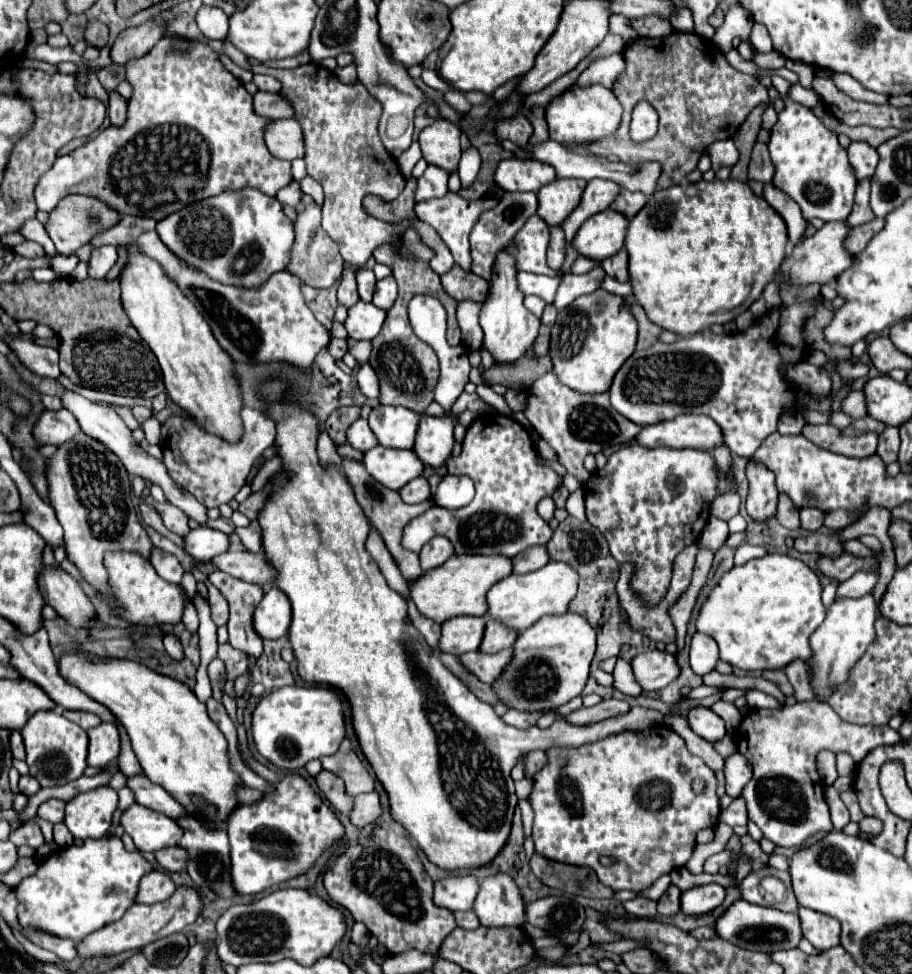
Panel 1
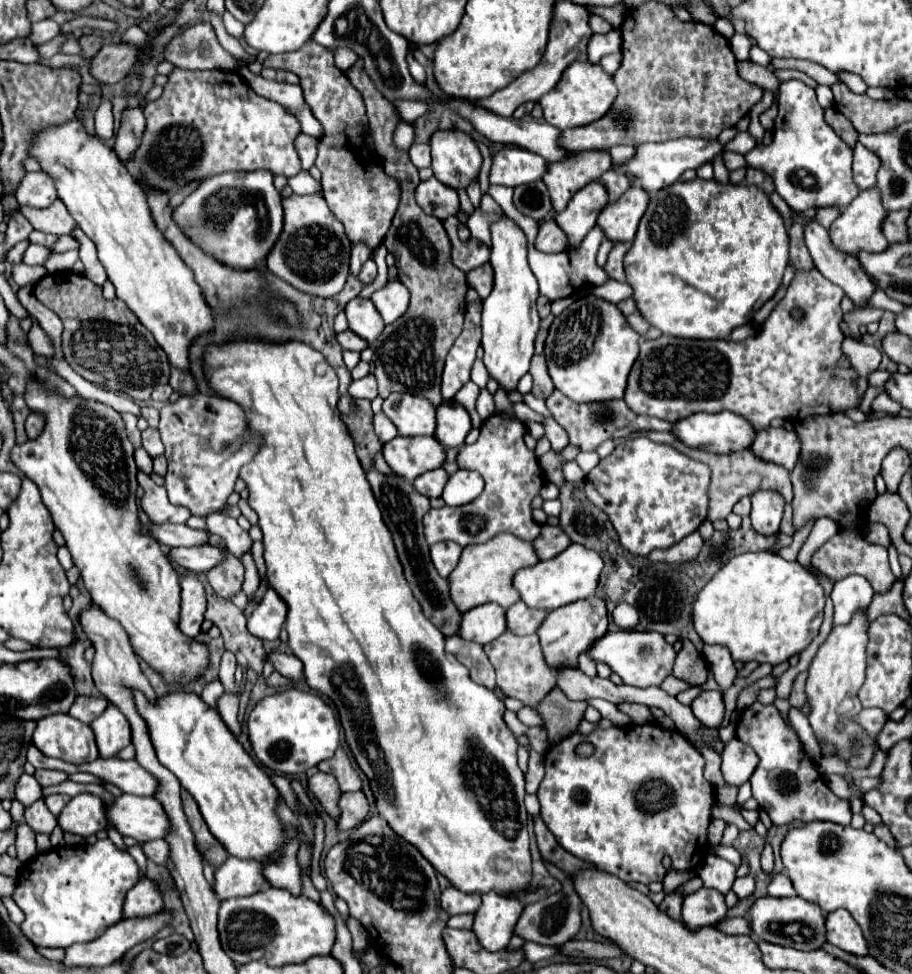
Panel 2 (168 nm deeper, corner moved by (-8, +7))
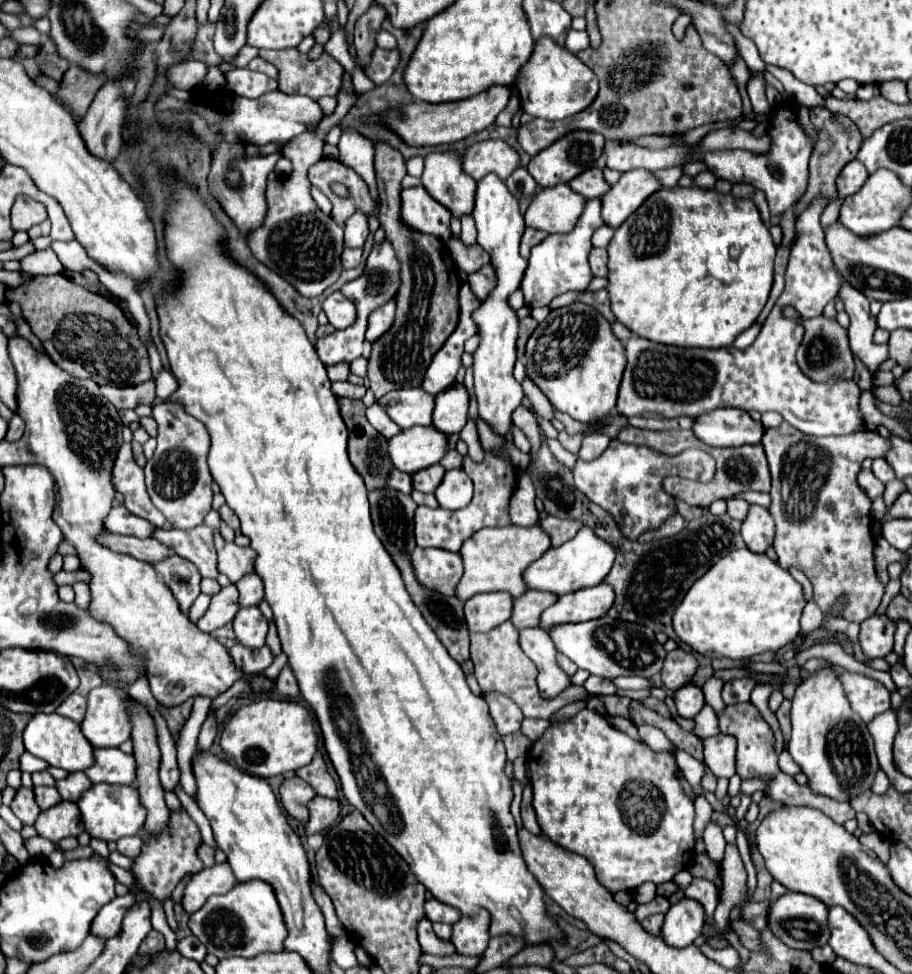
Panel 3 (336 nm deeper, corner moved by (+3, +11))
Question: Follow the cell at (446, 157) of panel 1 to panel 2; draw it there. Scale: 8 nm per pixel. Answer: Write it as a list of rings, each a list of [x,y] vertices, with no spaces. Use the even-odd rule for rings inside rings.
[[[439,130],[433,134],[431,156],[433,176],[453,190],[467,188],[471,180],[477,180],[483,164],[473,138],[465,132],[453,130]]]

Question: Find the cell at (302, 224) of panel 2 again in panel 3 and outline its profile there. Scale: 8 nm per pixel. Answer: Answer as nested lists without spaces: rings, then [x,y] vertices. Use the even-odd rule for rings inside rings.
[[[302,132],[298,136],[294,136],[286,146],[284,146],[284,156],[288,156],[288,160],[292,163],[292,174],[288,178],[278,178],[276,182],[268,182],[268,190],[266,190],[266,198],[268,198],[268,214],[266,220],[260,228],[256,228],[254,232],[248,234],[248,246],[254,254],[256,260],[260,260],[262,264],[266,264],[270,270],[274,270],[278,276],[282,276],[284,280],[288,280],[302,296],[306,298],[314,298],[320,296],[328,286],[332,286],[342,272],[342,226],[338,226],[332,216],[326,216],[322,210],[318,210],[316,202],[312,200],[312,196],[308,194],[310,184],[306,178],[306,172],[316,160],[322,158],[322,148],[324,142],[318,138],[310,138],[308,140],[308,132]]]

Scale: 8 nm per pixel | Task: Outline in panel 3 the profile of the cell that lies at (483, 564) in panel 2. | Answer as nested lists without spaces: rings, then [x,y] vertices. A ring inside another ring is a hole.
[[[538,524],[532,528],[522,528],[522,526],[482,528],[480,532],[464,540],[460,548],[460,556],[464,562],[464,574],[456,586],[456,598],[466,602],[474,594],[485,592],[508,592],[514,598],[522,596],[526,592],[524,580],[522,580],[524,568],[530,562],[538,560],[548,548],[550,548],[550,540]]]

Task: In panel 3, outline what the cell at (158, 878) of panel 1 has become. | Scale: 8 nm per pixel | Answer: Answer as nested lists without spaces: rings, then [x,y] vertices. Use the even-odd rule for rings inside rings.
[[[132,892],[118,896],[116,900],[108,902],[106,906],[102,906],[102,910],[98,912],[98,916],[92,922],[92,932],[102,936],[102,938],[112,938],[116,936],[116,932],[120,932],[122,928],[122,920],[124,914],[136,904],[136,896]]]

